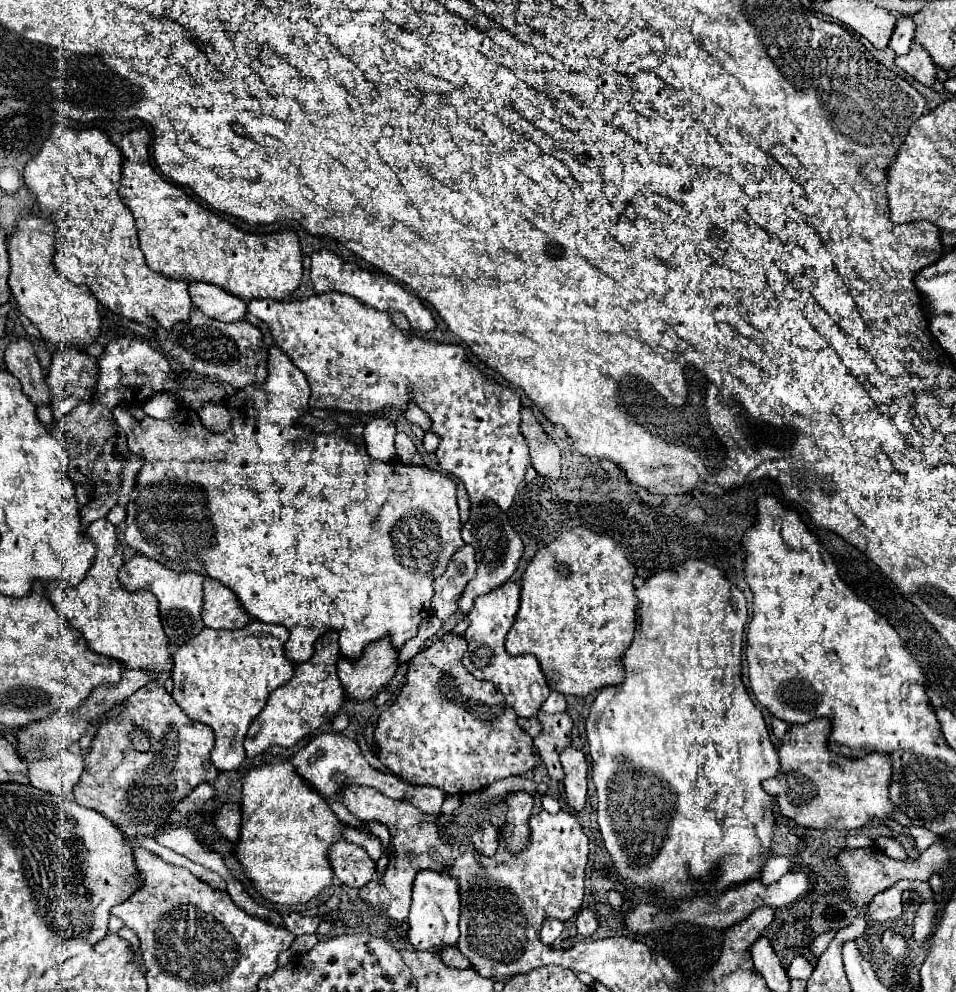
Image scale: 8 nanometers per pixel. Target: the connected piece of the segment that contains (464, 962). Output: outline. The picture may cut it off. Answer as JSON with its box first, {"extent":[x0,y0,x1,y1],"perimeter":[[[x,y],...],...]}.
{"extent":[441,946,471,968],"perimeter":[[[445,946],[445,948],[441,950],[441,958],[443,958],[443,962],[445,962],[447,966],[451,966],[451,968],[469,968],[469,966],[471,966],[469,960],[463,958],[463,954],[461,954],[461,950],[459,950],[457,946]]]}

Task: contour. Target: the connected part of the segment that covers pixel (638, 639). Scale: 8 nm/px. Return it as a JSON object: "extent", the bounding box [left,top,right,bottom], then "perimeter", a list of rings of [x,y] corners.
{"extent":[587,560,779,898],"perimeter":[[[687,560],[681,566],[659,570],[655,576],[645,580],[645,584],[637,588],[637,598],[639,598],[639,608],[637,608],[639,624],[635,628],[635,638],[631,646],[621,658],[625,680],[621,684],[603,686],[599,690],[595,702],[591,704],[587,720],[587,738],[593,760],[593,780],[597,786],[597,800],[599,800],[597,822],[603,834],[605,848],[611,856],[611,862],[625,884],[637,886],[657,898],[695,898],[695,896],[717,898],[719,894],[723,894],[725,888],[761,876],[763,866],[769,860],[771,838],[775,832],[773,808],[777,798],[763,790],[761,780],[769,780],[779,772],[779,754],[771,742],[761,710],[753,704],[745,684],[741,682],[741,646],[743,646],[743,630],[749,616],[745,594],[729,580],[725,580],[719,568],[699,560]]]}

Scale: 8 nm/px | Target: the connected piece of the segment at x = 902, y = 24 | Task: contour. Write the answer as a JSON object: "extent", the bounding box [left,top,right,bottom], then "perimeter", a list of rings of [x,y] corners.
{"extent":[889,16,915,54],"perimeter":[[[899,16],[895,30],[891,34],[891,40],[889,40],[889,46],[895,50],[895,54],[907,54],[911,42],[913,42],[913,34],[915,34],[913,16]]]}

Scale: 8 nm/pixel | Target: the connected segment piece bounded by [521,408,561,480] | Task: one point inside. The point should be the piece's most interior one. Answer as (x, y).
(545, 456)

